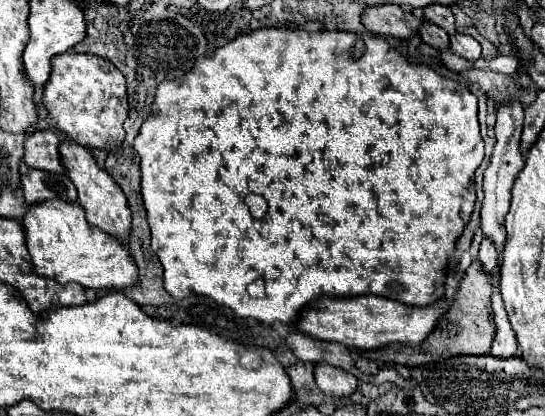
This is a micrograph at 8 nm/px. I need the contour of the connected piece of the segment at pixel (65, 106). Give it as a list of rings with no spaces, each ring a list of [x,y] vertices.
[[[62,53],[52,59],[50,79],[44,85],[42,99],[48,115],[54,119],[56,129],[66,133],[82,147],[102,147],[116,151],[124,139],[122,123],[128,117],[126,81],[122,73],[98,55],[88,53]]]

